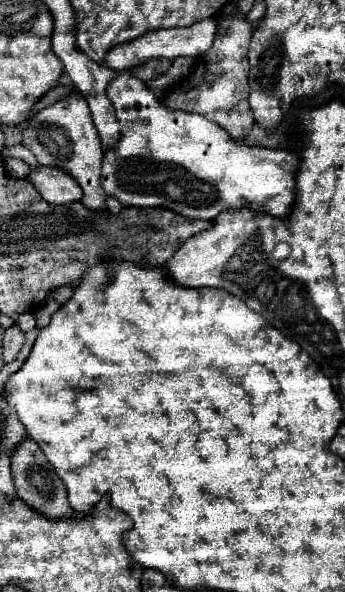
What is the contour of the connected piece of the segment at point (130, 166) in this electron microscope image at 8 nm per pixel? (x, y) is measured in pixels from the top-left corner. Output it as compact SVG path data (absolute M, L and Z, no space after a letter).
M118 73L112 81L110 81L110 101L112 101L112 107L116 113L116 118L120 126L120 139L114 147L110 147L106 153L104 153L104 159L102 159L102 187L108 195L116 197L124 207L164 207L164 209L170 209L178 215L184 215L188 219L214 219L220 211L224 209L230 209L230 207L252 207L252 209L264 209L266 205L266 213L272 213L274 217L286 217L286 213L290 211L292 203L294 203L294 193L296 193L296 187L294 187L294 175L296 175L296 167L298 167L298 157L292 155L290 151L282 151L282 149L268 149L268 147L254 147L254 145L246 145L246 143L240 143L240 141L234 141L222 127L218 127L218 123L212 123L208 119L204 119L202 115L198 113L188 113L188 111L174 111L174 109L168 109L164 107L152 93L152 89L140 81L138 77L130 75L130 73Z

